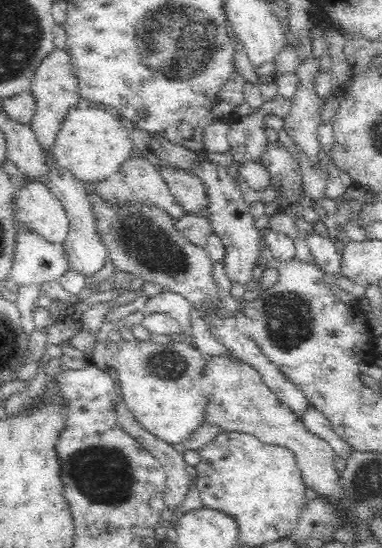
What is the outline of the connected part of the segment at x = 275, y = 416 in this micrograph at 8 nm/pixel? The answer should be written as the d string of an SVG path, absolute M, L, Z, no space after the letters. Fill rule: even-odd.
M230 352L226 356L205 355L208 359L208 367L207 374L202 380L202 389L208 395L208 406L204 420L221 427L224 431L240 431L244 434L252 434L264 443L288 447L296 455L296 462L302 471L306 488L312 488L320 497L328 497L338 506L336 500L344 494L337 484L339 471L334 465L336 456L330 445L312 434L287 406L280 404L254 369L230 358L229 355L234 358Z

